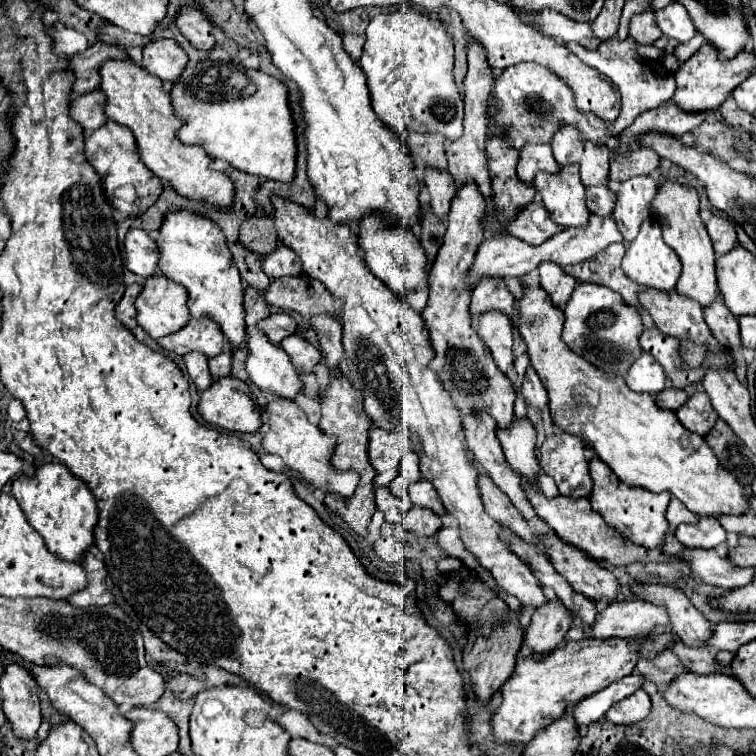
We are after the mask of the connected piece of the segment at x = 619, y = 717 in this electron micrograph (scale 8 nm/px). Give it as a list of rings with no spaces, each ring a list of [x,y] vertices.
[[[639,688],[625,700],[613,704],[609,708],[609,712],[605,714],[605,718],[613,724],[635,724],[637,720],[645,720],[645,716],[649,716],[649,712],[651,712],[651,700],[649,700],[647,692]]]

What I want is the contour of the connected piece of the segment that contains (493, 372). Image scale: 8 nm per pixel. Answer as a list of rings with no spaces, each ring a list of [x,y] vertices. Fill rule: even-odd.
[[[425,170],[423,180],[431,194],[431,208],[435,218],[443,222],[449,214],[443,246],[433,262],[433,268],[429,270],[429,302],[421,312],[429,328],[431,346],[435,350],[431,368],[439,376],[445,390],[451,392],[451,398],[455,400],[455,406],[463,416],[491,414],[497,422],[497,428],[509,428],[509,424],[513,424],[513,418],[515,418],[513,416],[515,390],[509,378],[497,368],[489,348],[485,348],[483,340],[473,328],[471,314],[469,314],[471,292],[465,286],[465,274],[473,262],[477,244],[481,244],[483,240],[483,228],[479,222],[487,212],[485,198],[481,196],[481,192],[477,192],[477,186],[471,180],[465,186],[457,188],[455,180],[447,172]]]

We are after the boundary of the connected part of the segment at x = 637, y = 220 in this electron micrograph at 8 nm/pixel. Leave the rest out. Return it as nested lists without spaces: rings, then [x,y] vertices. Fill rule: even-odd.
[[[637,176],[619,186],[613,218],[617,220],[625,242],[631,242],[637,236],[641,222],[651,216],[655,194],[657,182],[651,176]]]

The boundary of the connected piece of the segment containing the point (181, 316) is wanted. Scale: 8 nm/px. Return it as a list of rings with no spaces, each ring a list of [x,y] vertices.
[[[153,274],[145,280],[135,308],[139,326],[155,340],[181,330],[191,318],[185,288],[163,274]]]

